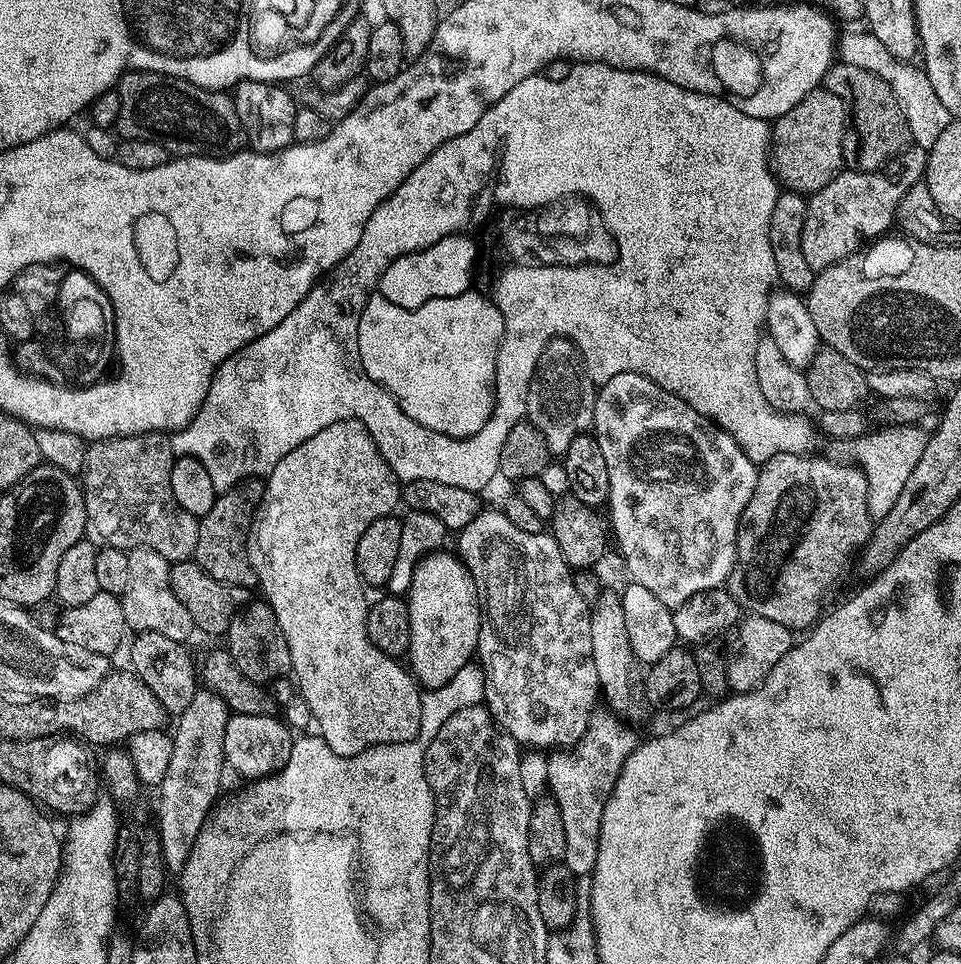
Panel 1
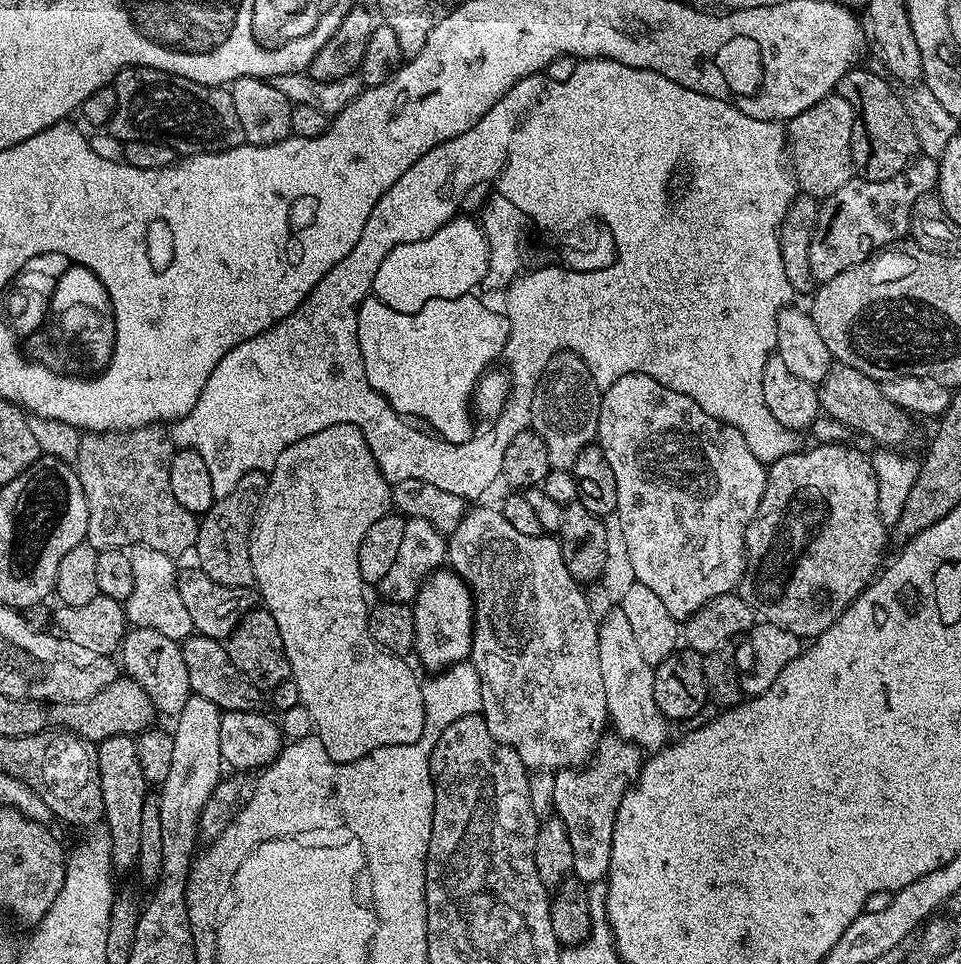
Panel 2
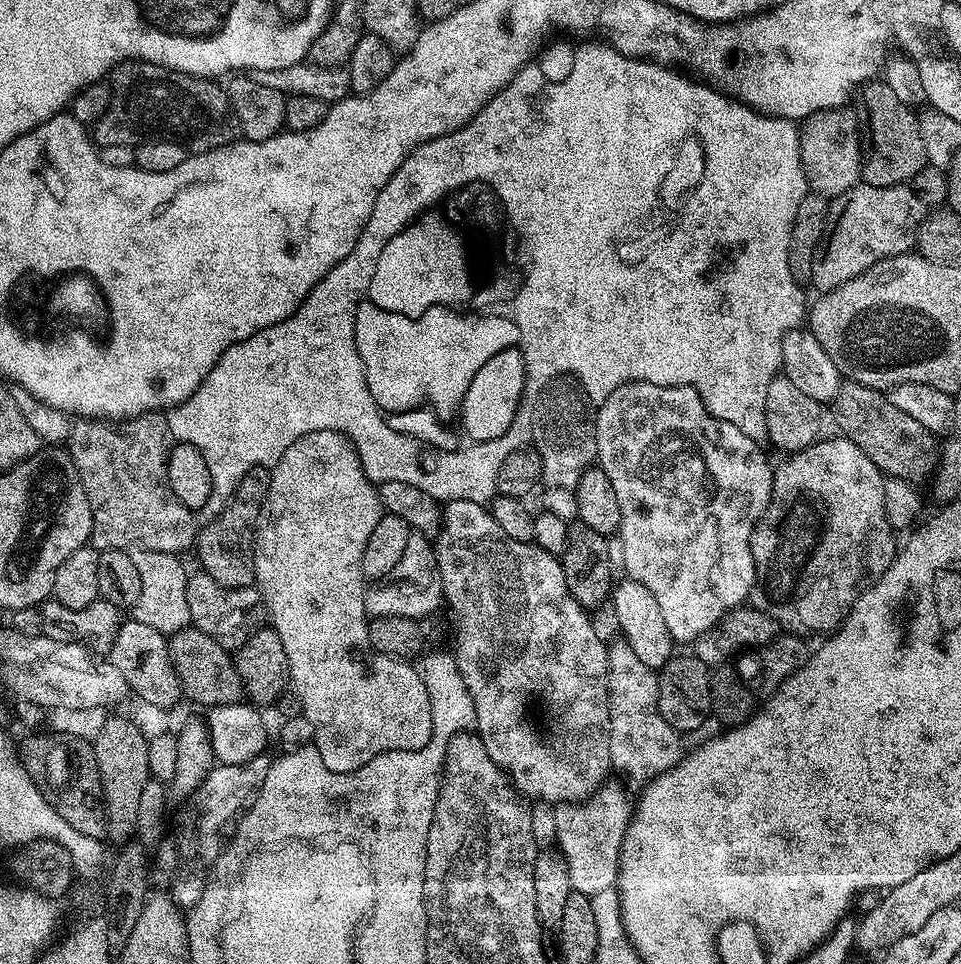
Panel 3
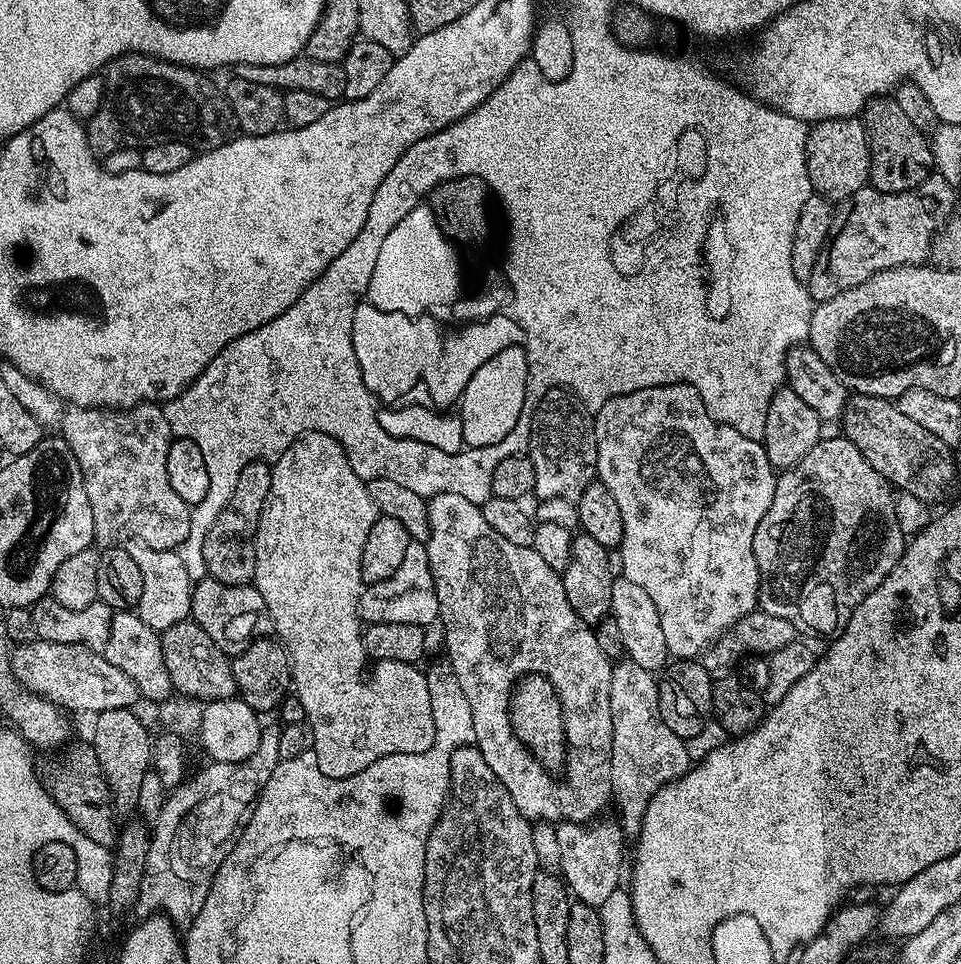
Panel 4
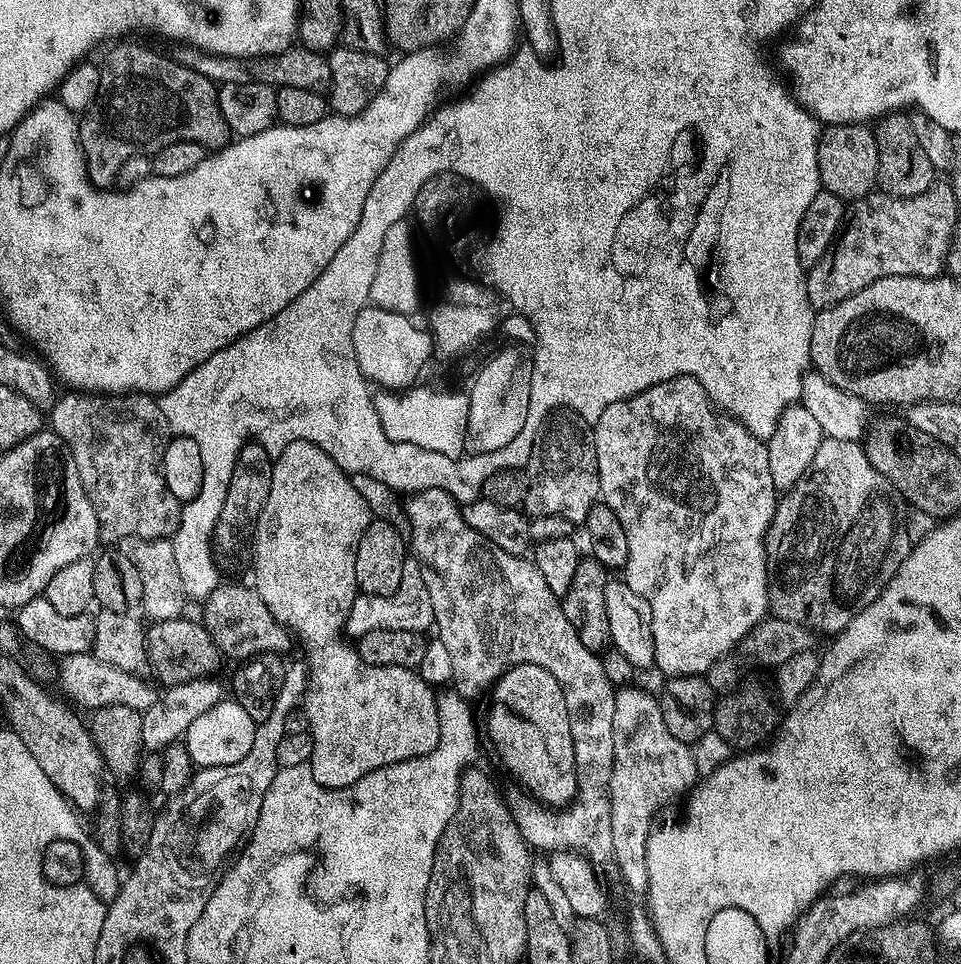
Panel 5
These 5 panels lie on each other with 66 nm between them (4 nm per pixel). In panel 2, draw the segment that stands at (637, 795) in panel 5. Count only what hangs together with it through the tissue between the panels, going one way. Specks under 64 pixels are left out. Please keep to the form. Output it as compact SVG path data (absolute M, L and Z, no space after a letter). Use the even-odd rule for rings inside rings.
M613 606L604 620L599 621L598 666L602 670L602 686L606 690L608 718L615 735L629 745L637 744L647 750L659 750L669 743L669 721L658 710L654 702L654 668L642 658L626 614Z

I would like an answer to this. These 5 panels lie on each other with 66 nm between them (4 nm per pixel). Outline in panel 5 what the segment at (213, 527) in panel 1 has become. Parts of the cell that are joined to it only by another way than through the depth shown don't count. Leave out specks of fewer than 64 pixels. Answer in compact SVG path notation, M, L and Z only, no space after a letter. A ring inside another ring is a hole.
M249 442L238 454L234 474L230 478L230 490L226 490L226 502L222 502L222 514L212 535L212 559L221 573L240 572L252 562L252 542L256 538L258 518L266 498L270 498L273 456L261 444Z

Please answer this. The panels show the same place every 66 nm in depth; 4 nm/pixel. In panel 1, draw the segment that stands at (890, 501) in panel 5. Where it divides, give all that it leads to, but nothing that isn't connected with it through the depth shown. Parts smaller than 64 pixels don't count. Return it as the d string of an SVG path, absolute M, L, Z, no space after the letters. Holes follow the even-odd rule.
M779 452L759 465L754 494L740 519L736 535L736 561L726 587L745 613L782 622L793 630L808 630L821 619L820 603L828 587L868 543L874 521L868 509L868 483L851 463L823 460L813 454Z

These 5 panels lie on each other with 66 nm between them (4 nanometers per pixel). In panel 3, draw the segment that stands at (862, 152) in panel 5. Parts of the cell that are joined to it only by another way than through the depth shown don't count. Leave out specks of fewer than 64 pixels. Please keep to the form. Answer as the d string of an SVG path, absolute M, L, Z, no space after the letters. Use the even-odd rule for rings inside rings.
M851 107L823 108L815 112L799 125L800 133L800 161L804 167L804 176L808 179L809 189L815 195L831 198L842 195L854 185L861 183L860 166L862 163L862 124L851 112Z

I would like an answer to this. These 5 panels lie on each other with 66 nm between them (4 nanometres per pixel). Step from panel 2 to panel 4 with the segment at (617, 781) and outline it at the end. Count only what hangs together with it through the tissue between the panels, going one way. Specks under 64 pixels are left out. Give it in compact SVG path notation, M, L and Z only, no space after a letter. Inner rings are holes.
M564 822L557 827L557 842L561 847L561 868L559 875L562 877L569 893L575 899L581 900L583 904L590 904L593 906L599 906L602 902L614 894L616 888L621 887L622 881L620 881L620 867L625 867L626 856L624 860L624 843L625 835L624 829L612 824L596 824L591 826L585 826L580 822Z

